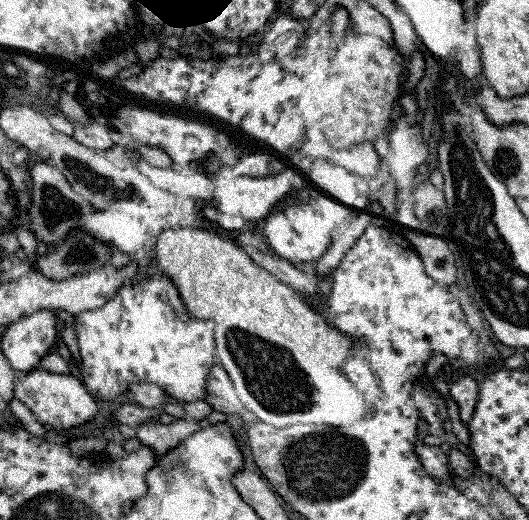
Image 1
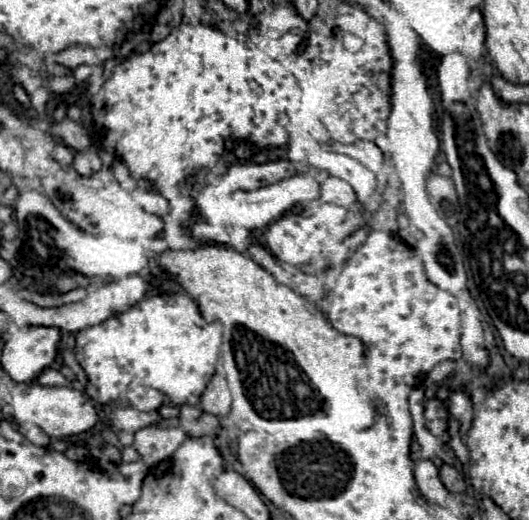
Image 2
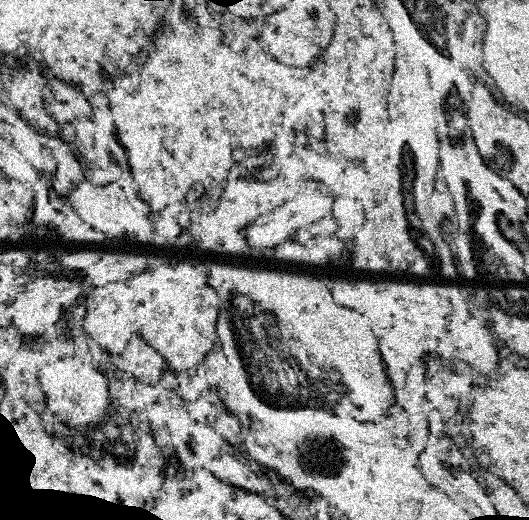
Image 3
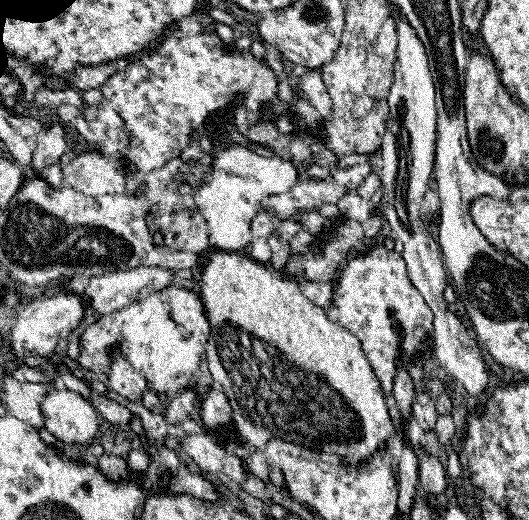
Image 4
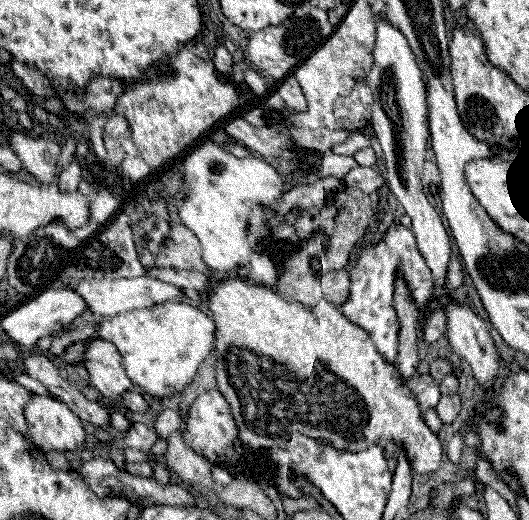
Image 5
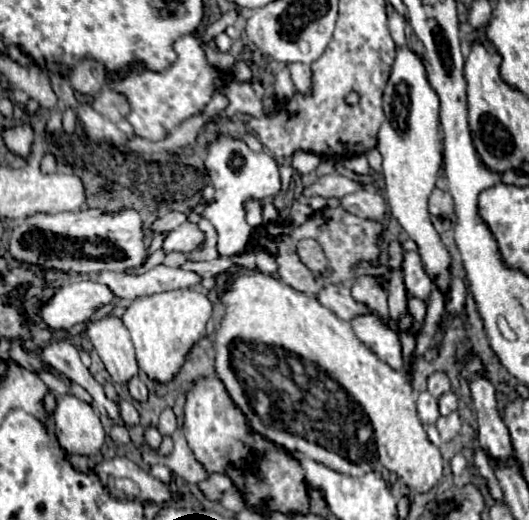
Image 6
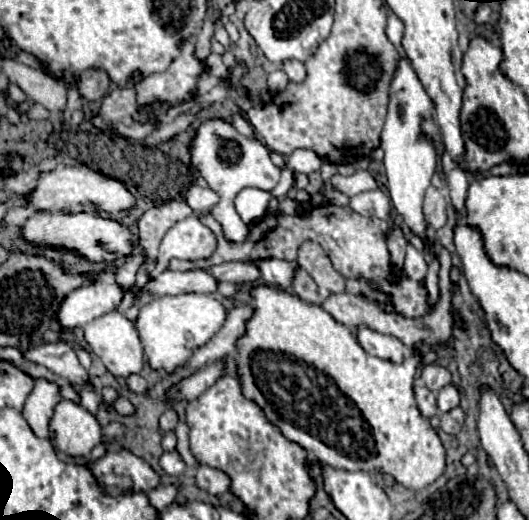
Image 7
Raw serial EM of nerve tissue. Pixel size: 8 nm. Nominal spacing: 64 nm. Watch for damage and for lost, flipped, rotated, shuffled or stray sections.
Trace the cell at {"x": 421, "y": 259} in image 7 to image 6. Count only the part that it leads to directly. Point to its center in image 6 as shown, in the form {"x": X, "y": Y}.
{"x": 419, "y": 287}

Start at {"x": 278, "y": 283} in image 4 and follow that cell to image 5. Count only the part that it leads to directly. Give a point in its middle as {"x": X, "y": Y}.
{"x": 297, "y": 389}

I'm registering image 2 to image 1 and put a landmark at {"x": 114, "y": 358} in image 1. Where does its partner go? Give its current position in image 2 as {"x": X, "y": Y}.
{"x": 114, "y": 368}

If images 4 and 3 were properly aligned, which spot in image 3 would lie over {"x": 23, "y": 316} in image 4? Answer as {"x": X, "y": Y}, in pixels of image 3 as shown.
{"x": 31, "y": 283}

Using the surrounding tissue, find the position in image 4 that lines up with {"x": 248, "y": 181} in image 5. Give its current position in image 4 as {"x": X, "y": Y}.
{"x": 263, "y": 174}

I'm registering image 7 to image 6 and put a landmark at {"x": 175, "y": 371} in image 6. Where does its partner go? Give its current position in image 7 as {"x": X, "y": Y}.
{"x": 187, "y": 373}

